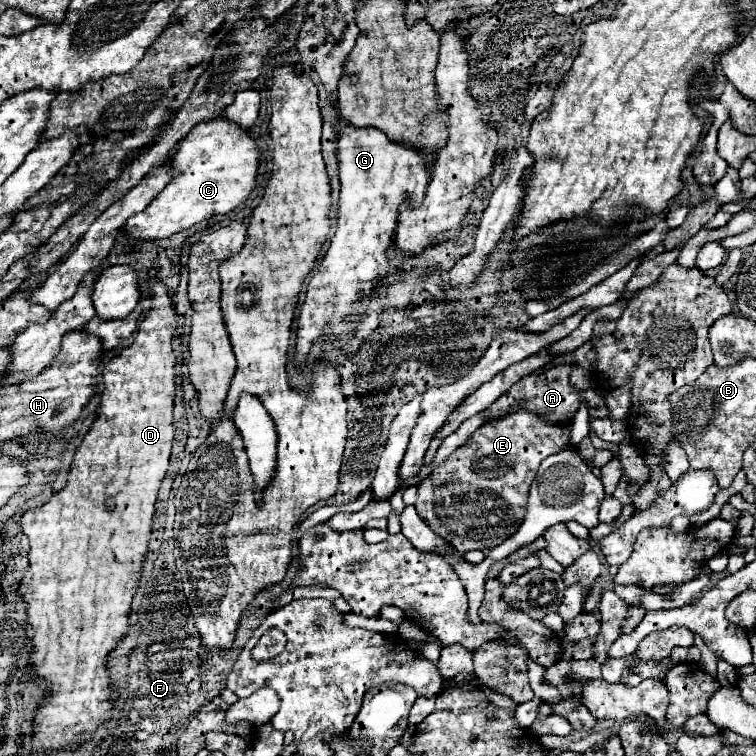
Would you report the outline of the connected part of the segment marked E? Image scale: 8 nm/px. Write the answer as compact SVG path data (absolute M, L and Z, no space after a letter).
M517 411L495 423L481 425L467 439L465 445L461 445L457 451L453 451L443 465L439 465L429 477L425 477L417 485L419 497L417 497L415 509L419 511L419 517L439 537L447 539L447 543L451 543L451 547L455 547L461 555L471 549L491 549L491 547L503 543L507 537L511 537L517 531L517 527L523 519L529 485L539 469L539 463L545 457L549 457L565 447L571 447L569 425L547 423L529 411Z

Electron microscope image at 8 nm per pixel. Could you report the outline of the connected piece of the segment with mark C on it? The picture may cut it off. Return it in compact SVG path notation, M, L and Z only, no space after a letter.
M221 117L199 123L171 155L171 167L177 169L179 175L167 183L145 211L133 215L123 229L133 239L155 241L189 229L217 213L229 213L241 205L255 187L257 165L259 153L255 141L241 127Z

